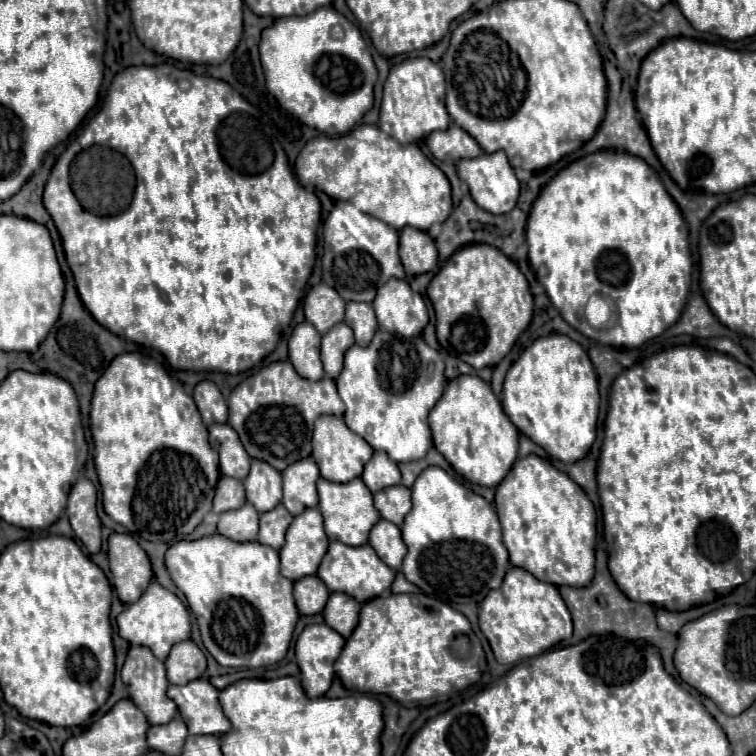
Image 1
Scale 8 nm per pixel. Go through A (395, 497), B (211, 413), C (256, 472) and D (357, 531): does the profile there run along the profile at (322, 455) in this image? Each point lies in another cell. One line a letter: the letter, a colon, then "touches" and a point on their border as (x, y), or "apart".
A: apart
B: apart
C: apart
D: touches (338, 482)

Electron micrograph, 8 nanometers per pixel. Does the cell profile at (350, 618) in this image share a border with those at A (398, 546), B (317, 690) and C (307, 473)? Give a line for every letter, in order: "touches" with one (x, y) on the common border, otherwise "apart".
A: apart
B: touches (335, 630)
C: apart

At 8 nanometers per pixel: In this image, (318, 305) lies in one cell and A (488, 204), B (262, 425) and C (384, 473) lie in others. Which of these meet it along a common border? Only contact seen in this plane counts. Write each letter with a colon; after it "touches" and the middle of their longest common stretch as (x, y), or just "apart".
A: apart
B: apart
C: apart

